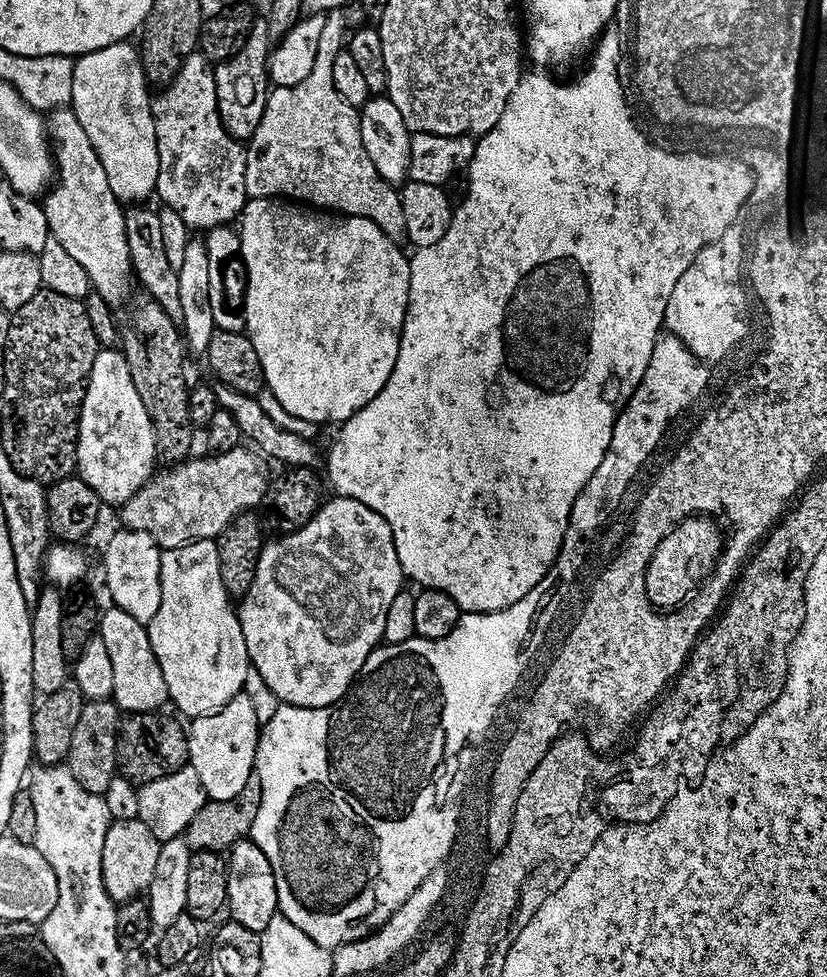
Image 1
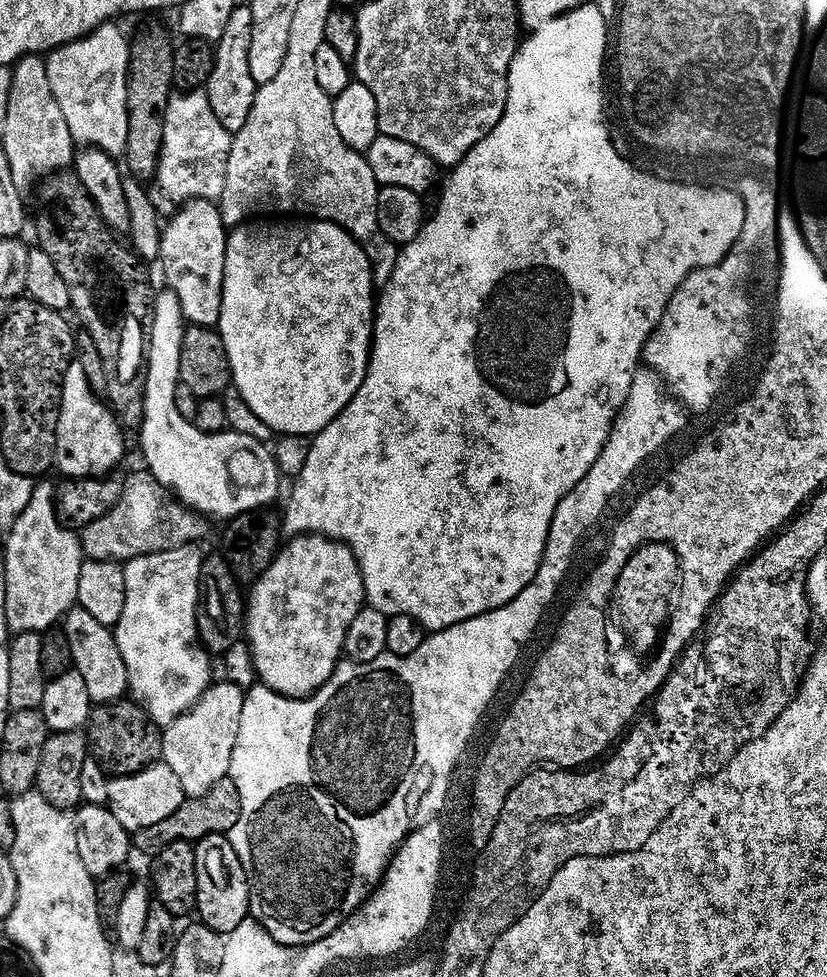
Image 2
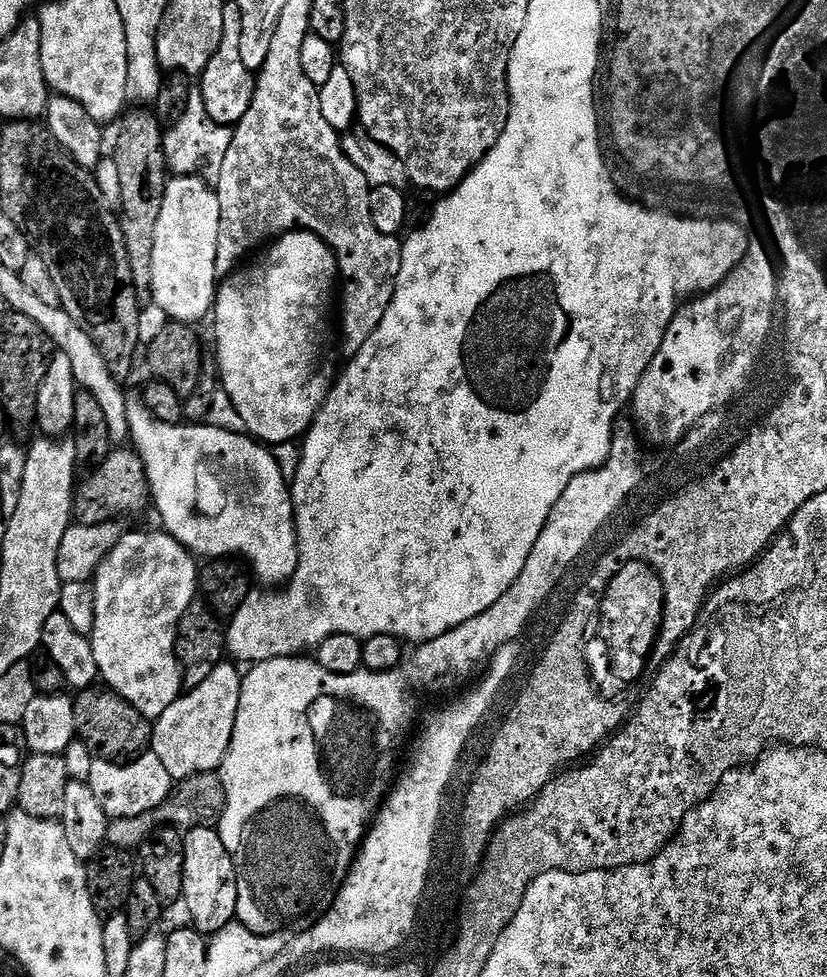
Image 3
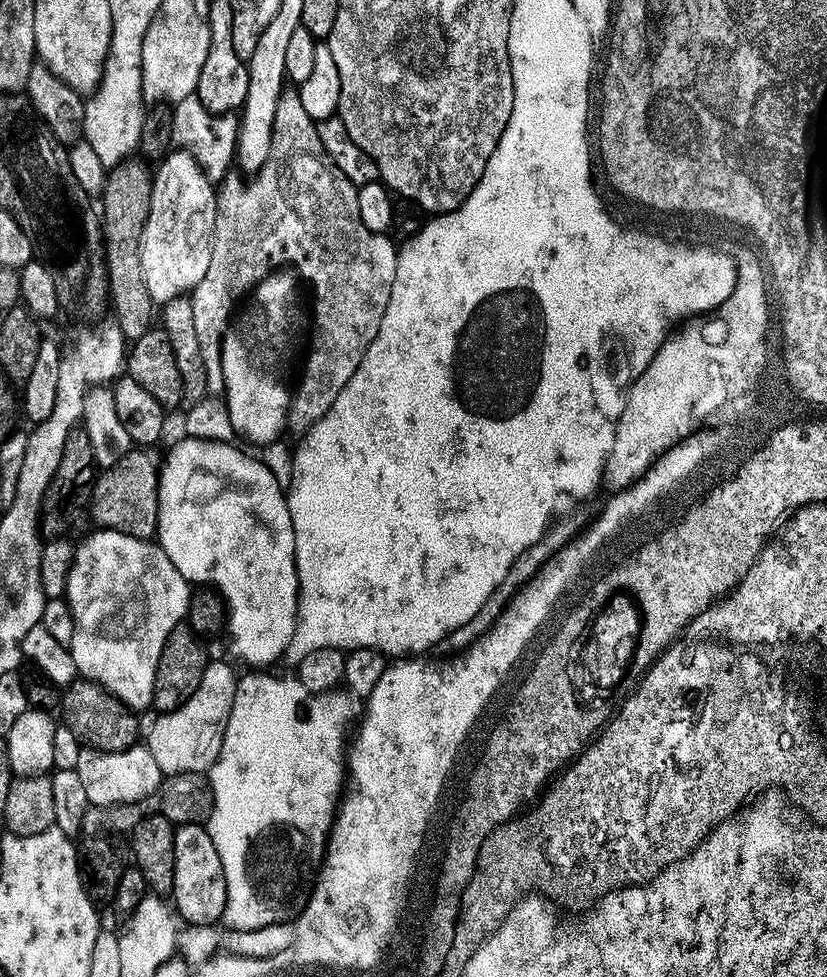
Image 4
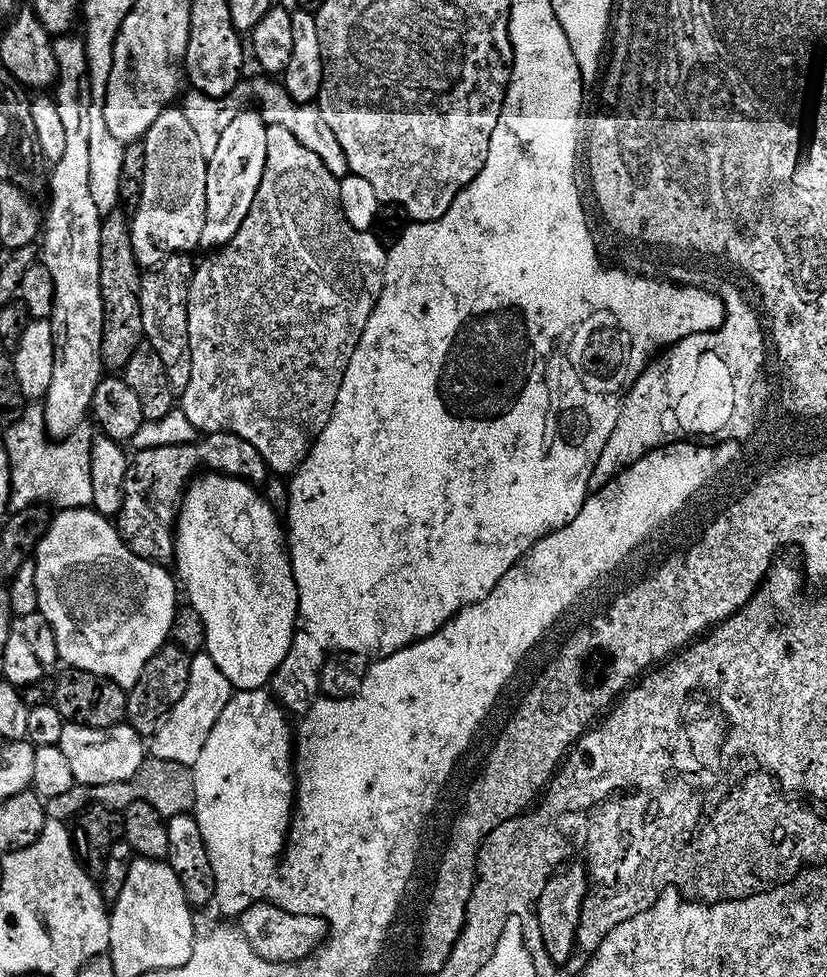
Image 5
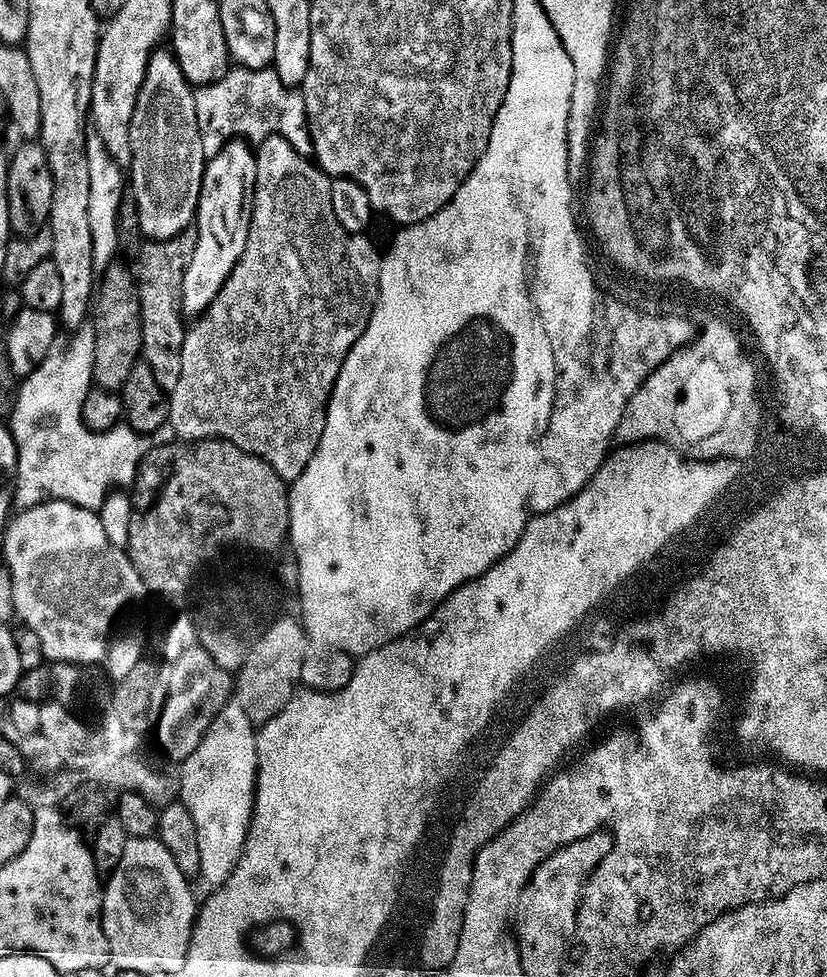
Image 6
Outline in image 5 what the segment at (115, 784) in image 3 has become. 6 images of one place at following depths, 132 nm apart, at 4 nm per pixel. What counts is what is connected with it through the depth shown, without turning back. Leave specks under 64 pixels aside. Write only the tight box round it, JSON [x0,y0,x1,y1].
[59,723,146,786]

